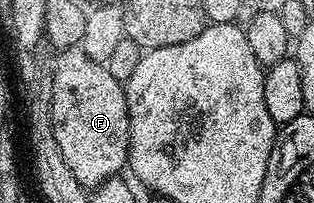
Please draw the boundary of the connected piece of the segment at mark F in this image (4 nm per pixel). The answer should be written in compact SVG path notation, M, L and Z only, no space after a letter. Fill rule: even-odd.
M81 48L62 49L56 54L54 82L51 90L51 123L55 142L59 143L63 159L74 172L75 179L86 187L96 187L118 176L129 159L129 116L125 86L115 79L108 64L95 63Z

